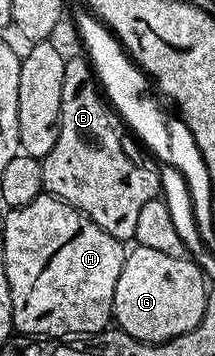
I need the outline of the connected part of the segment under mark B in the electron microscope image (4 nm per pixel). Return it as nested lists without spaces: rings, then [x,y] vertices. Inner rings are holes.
[[[80,55],[70,56],[65,65],[65,81],[61,81],[61,113],[57,145],[53,145],[53,149],[49,149],[49,153],[41,161],[43,189],[46,194],[56,195],[69,205],[73,205],[81,214],[88,215],[94,223],[101,225],[101,229],[105,229],[105,233],[117,237],[120,241],[131,241],[135,237],[141,205],[153,201],[160,194],[161,175],[158,170],[146,171],[141,164],[134,163],[127,156],[127,151],[123,148],[118,133],[115,132],[116,116],[113,114],[113,108],[97,82],[91,60]]]

